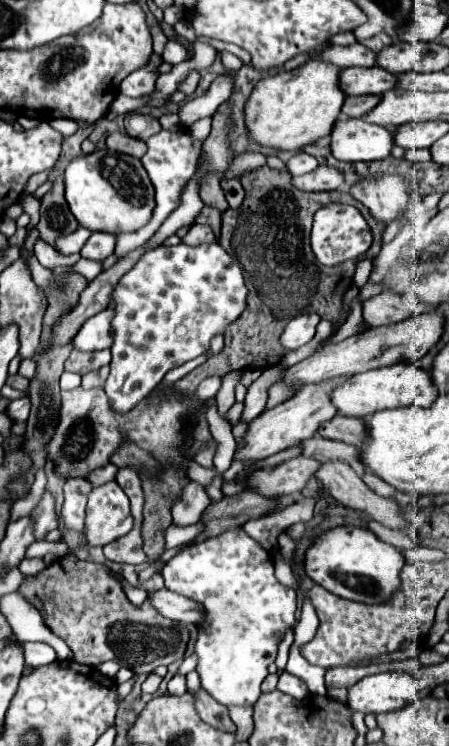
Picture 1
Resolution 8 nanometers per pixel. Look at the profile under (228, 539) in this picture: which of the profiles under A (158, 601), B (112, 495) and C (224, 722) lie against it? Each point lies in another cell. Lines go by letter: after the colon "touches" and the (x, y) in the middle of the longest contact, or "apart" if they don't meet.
A: touches (192, 599)
B: apart
C: touches (214, 698)

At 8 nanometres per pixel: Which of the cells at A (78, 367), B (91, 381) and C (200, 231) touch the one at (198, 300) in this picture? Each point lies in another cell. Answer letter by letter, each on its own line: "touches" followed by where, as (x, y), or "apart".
A: touches (111, 356)
B: touches (107, 375)
C: touches (197, 245)

